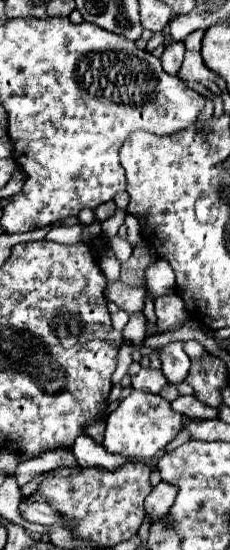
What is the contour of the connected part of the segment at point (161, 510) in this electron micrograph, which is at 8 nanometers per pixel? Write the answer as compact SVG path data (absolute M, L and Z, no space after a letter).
M160 482L144 500L144 510L146 516L150 516L150 522L162 520L170 510L170 504L174 504L174 488Z

